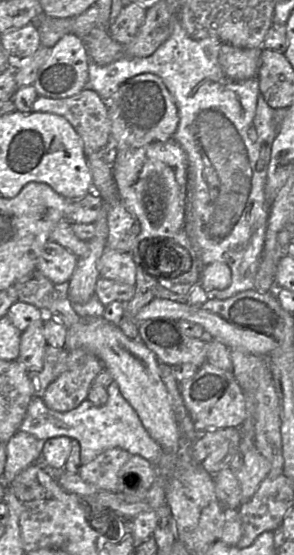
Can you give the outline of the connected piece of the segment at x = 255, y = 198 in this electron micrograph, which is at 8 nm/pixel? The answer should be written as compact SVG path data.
M175 19L173 32L151 55L142 58L123 57L104 66L91 61L86 87L94 90L106 102L124 82L139 74L153 73L163 80L175 100L179 114L179 123L172 138L182 147L188 161L187 203L192 220L193 249L204 267L213 262L222 262L231 270L230 285L224 290L213 290L208 294L208 298L220 300L239 292L253 290L271 207L265 194L267 166L264 165L264 157L259 157L258 150L248 135L260 94L259 79L253 77L236 81L228 78L218 62L222 44L213 37L201 40L190 38L178 19Z

